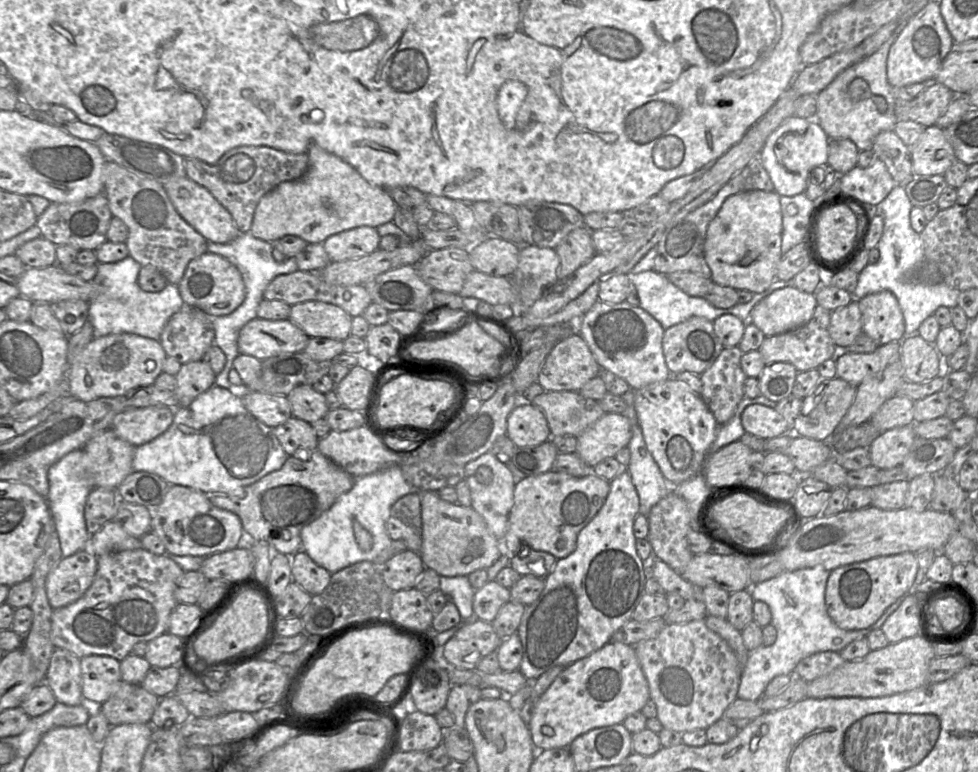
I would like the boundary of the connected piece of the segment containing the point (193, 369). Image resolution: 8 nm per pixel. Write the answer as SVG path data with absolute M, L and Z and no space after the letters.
M204 360L183 364L174 391L179 407L189 406L199 395L216 385L217 375Z

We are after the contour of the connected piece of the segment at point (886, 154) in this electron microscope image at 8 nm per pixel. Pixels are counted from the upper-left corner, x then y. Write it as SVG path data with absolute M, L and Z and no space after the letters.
M882 131L874 139L872 150L881 160L897 185L903 185L913 177L910 148L907 147L894 131Z

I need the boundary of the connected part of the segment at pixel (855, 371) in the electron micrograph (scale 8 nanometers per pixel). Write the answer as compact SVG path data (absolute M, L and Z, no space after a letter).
M901 341L880 344L873 352L840 351L836 356L837 376L858 386L870 374L882 371L901 358Z

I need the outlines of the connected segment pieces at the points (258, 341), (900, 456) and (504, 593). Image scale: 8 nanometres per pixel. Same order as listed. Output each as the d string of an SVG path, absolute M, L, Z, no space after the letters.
M257 317L241 329L238 347L241 354L263 361L280 354L302 352L309 339L289 319L268 320Z
M913 425L896 427L880 433L870 445L872 465L879 469L901 465L916 438Z
M488 581L482 588L475 591L473 598L474 617L491 623L501 607L511 601L510 589L495 581Z

